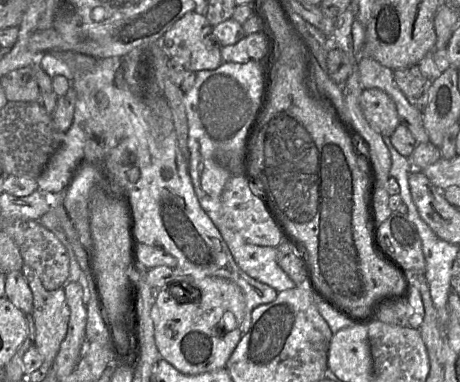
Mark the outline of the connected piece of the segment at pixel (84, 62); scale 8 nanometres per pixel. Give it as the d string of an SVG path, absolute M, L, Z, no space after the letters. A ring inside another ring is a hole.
M51 51L55 57L65 61L74 73L71 86L76 92L74 120L63 135L62 145L49 159L45 169L36 179L38 189L50 198L62 195L72 180L81 162L98 163L106 169L113 180L129 195L133 213L134 232L139 243L162 248L177 260L177 267L193 277L221 277L235 283L245 299L245 310L240 330L244 335L251 327L251 313L262 304L274 301L278 291L263 284L245 273L235 262L226 242L212 220L202 209L189 174L186 161L178 146L173 119L156 114L148 105L138 99L124 78L123 57L95 57L74 51ZM138 167L139 178L130 182L127 178L129 168Z

